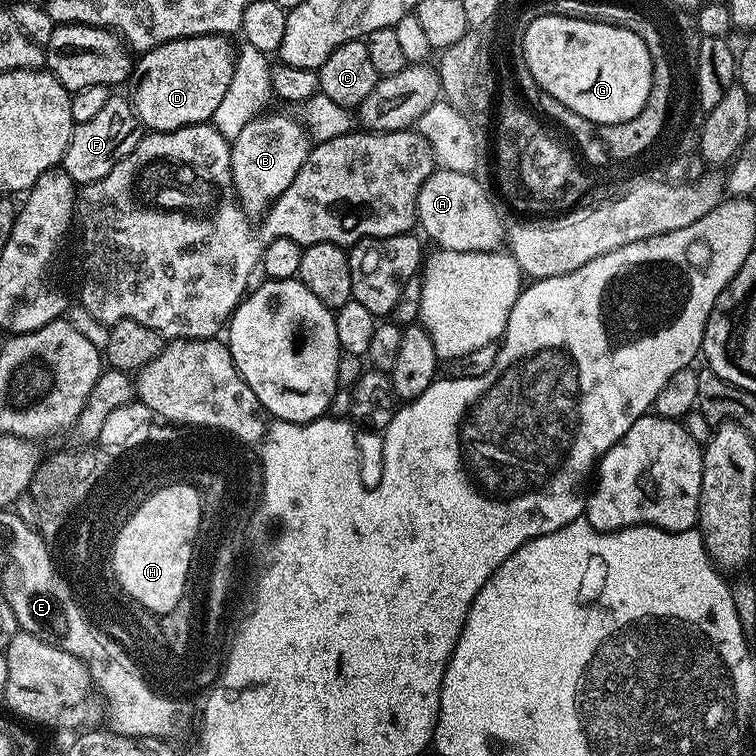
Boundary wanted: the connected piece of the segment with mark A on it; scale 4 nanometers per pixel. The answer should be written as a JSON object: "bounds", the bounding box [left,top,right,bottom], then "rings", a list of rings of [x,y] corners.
{"bounds":[416,168,505,252],"rings":[[[440,168],[430,173],[422,182],[416,195],[416,218],[419,227],[424,227],[423,235],[428,235],[436,243],[437,249],[446,252],[490,252],[499,245],[496,244],[499,240],[501,243],[505,239],[505,225],[500,225],[500,220],[496,217],[496,208],[492,205],[487,190],[476,179],[475,175],[467,176],[454,170]]]}

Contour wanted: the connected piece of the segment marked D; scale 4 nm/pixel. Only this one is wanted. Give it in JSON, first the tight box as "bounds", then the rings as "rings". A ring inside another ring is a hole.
{"bounds":[126,36,234,133],"rings":[[[183,36],[150,49],[133,63],[126,99],[149,133],[211,121],[233,77],[234,48],[227,42],[221,36]]]}

